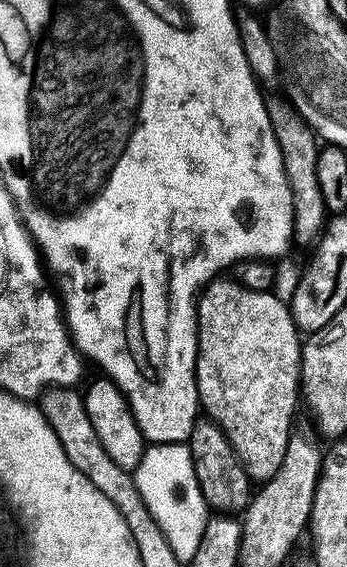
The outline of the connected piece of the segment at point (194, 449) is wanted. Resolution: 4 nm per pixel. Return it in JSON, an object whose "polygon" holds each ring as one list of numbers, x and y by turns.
{"polygon":[[207,416,197,417,186,445,190,448,192,467,205,507,224,516,236,516,243,512,250,501,250,479,218,423]]}

